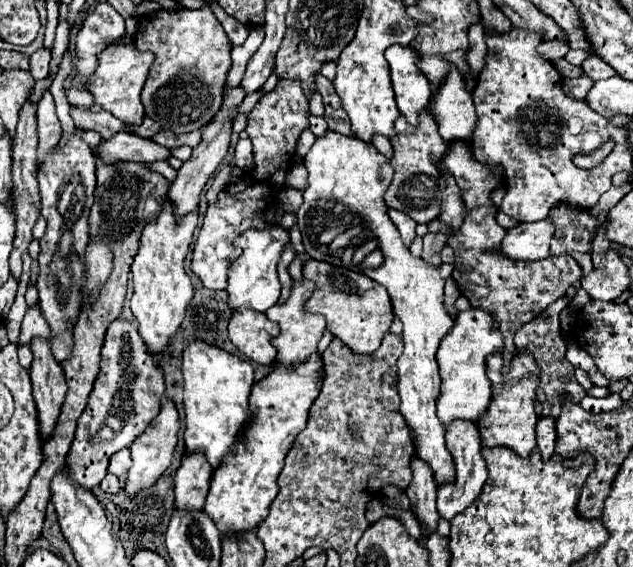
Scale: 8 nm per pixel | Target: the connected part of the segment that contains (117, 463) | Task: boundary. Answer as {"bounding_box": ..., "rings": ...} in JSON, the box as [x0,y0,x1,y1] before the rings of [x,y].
{"bounding_box":[108,449,130,477],"rings":[[[122,449],[122,451],[114,453],[114,457],[110,457],[108,473],[120,477],[120,475],[124,475],[128,469],[130,469],[130,451],[128,451],[128,449]]]}

